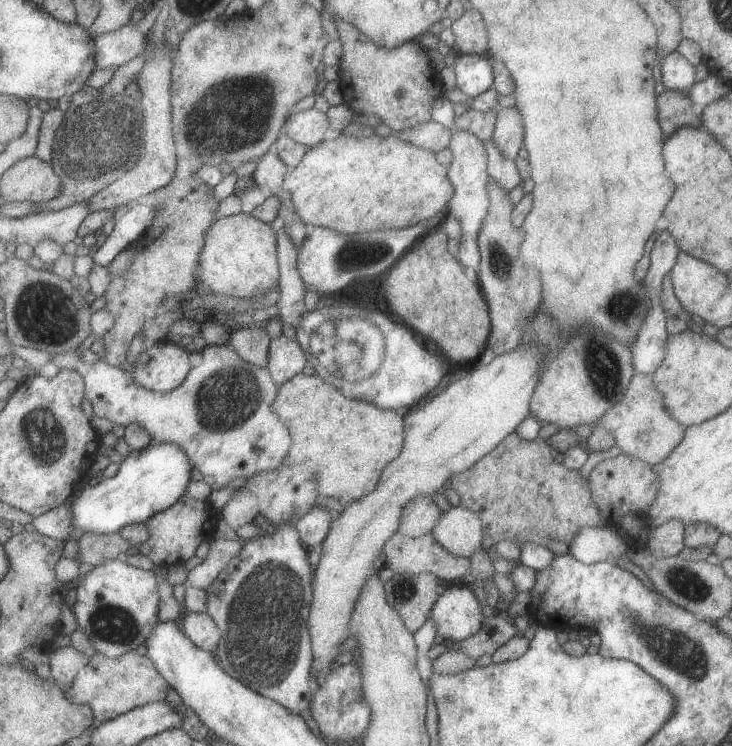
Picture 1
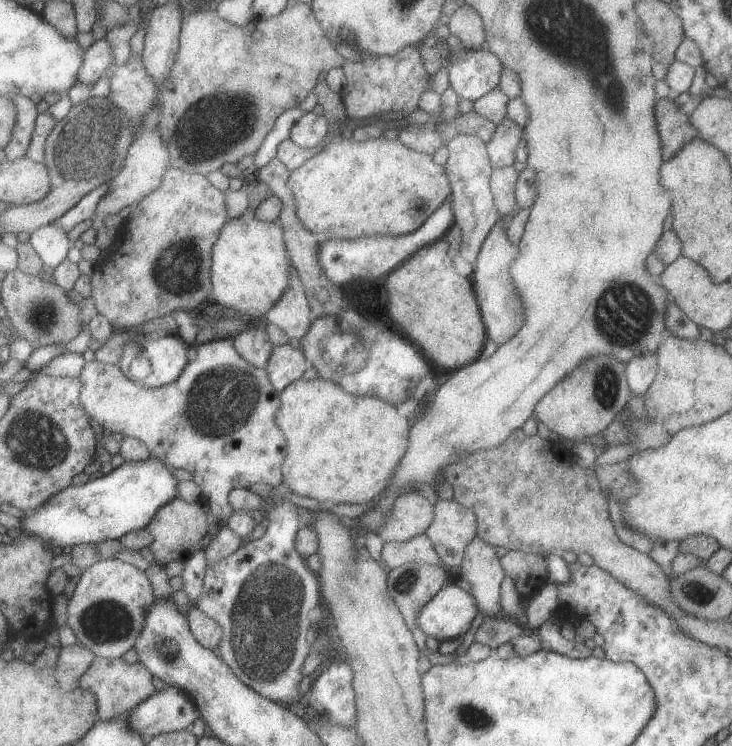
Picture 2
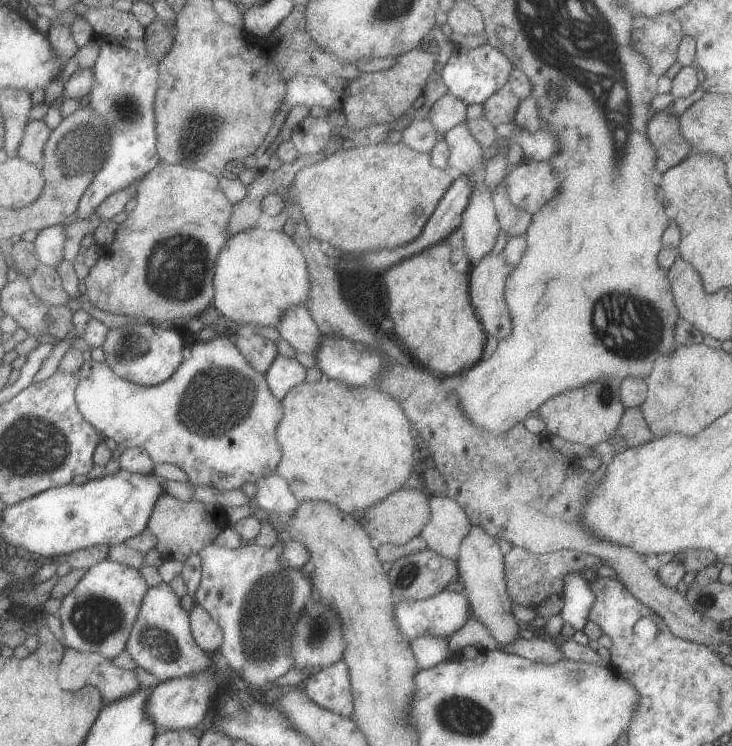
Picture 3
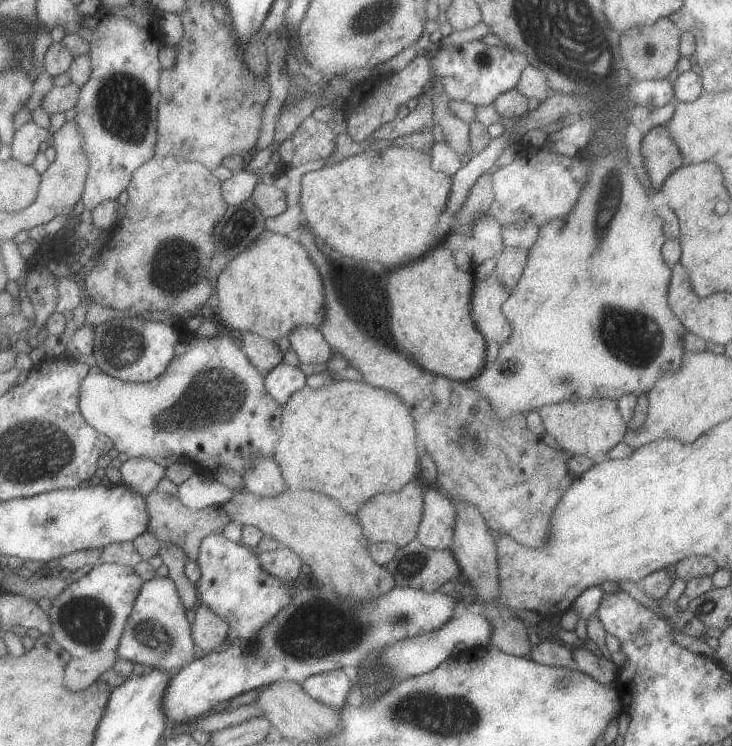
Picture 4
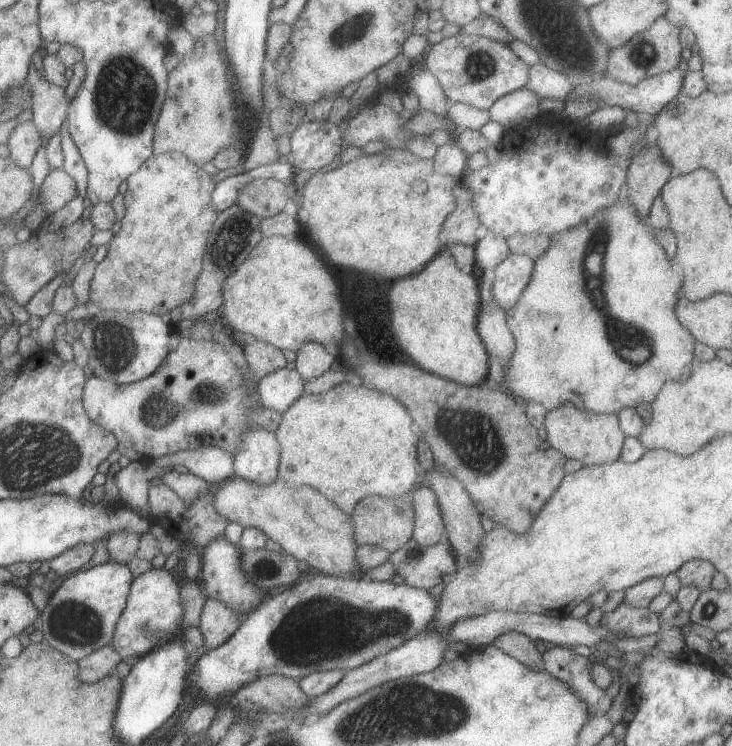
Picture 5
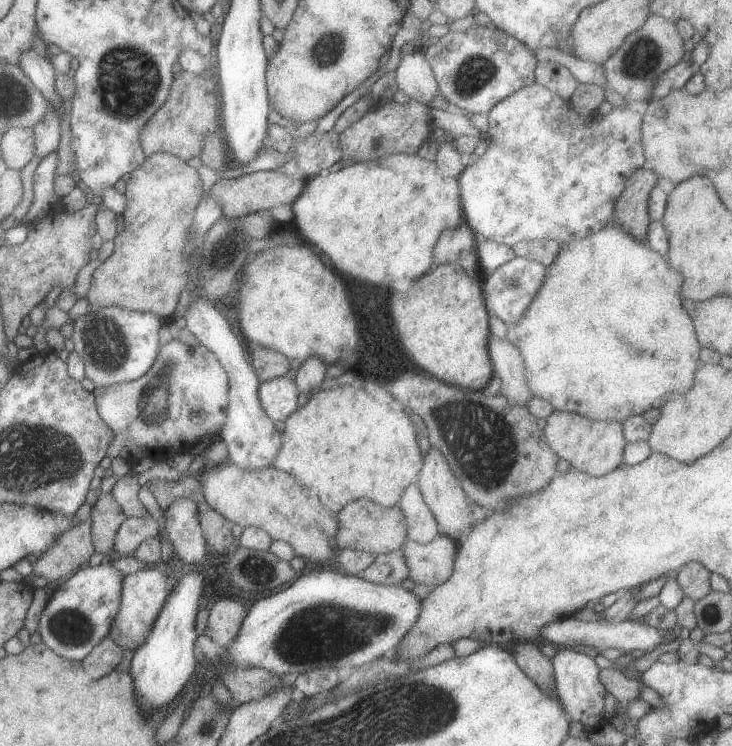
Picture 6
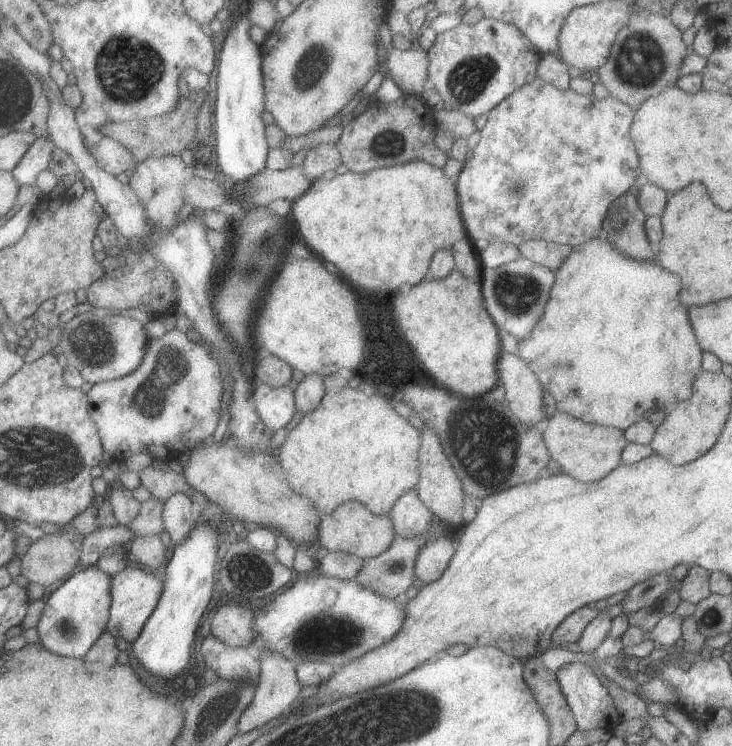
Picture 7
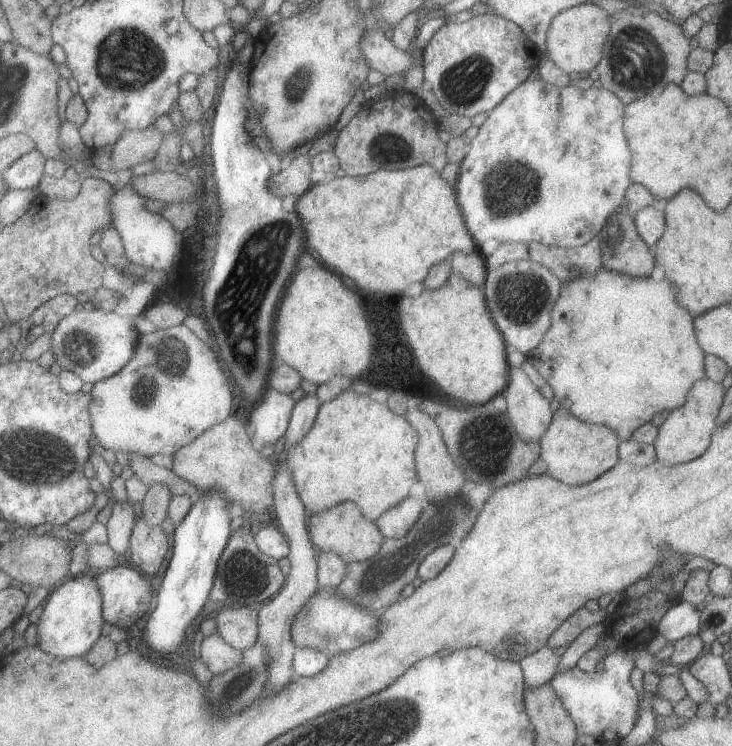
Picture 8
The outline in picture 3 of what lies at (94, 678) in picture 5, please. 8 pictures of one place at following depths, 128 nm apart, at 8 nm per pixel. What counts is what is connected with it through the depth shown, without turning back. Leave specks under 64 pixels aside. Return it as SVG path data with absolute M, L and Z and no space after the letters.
M67 648L60 666L60 685L66 691L75 692L87 686L89 676L98 666L108 661L104 654L94 652L79 652Z

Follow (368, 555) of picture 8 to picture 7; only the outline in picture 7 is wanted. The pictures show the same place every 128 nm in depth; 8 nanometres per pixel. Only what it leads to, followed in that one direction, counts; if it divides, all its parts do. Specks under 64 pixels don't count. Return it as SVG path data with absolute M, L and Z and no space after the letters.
M353 500L321 520L318 542L329 551L347 552L365 560L383 554L392 544L393 536L396 534L387 515L377 516L365 504Z

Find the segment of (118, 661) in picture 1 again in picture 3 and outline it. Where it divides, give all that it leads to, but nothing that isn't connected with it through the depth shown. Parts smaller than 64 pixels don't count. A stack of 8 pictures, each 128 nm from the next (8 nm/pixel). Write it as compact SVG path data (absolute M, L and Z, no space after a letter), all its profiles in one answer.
M113 659L101 663L89 676L88 684L100 688L105 706L131 696L141 688L135 669L130 671L120 668Z

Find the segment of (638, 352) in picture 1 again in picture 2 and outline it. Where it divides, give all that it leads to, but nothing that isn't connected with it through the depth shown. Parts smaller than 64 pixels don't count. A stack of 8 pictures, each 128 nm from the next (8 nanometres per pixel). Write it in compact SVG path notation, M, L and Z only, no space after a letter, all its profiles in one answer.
M641 353L636 354L631 360L627 361L626 379L631 395L641 395L649 388L655 368L657 368L657 354Z

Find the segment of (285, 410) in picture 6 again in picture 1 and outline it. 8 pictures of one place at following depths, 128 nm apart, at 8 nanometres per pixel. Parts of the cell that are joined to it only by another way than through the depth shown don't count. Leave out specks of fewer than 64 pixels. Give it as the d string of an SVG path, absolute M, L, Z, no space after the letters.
M281 335L272 339L268 367L278 385L303 372L308 363L308 356L297 338L291 339Z

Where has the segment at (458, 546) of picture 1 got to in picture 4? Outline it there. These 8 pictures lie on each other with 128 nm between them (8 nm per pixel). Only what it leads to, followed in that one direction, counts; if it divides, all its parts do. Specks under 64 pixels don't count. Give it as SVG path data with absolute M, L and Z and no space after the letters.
M434 486L424 487L423 516L416 542L430 549L447 549L452 543L456 510L451 498Z

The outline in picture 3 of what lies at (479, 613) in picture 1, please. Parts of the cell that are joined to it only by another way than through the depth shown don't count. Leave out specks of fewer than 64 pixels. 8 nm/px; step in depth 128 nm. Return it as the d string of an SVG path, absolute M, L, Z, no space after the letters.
M443 589L428 599L405 599L395 603L394 617L402 635L408 636L410 639L422 637L423 635L449 637L457 632L469 618L467 614L468 605L468 600L463 592L457 593Z

